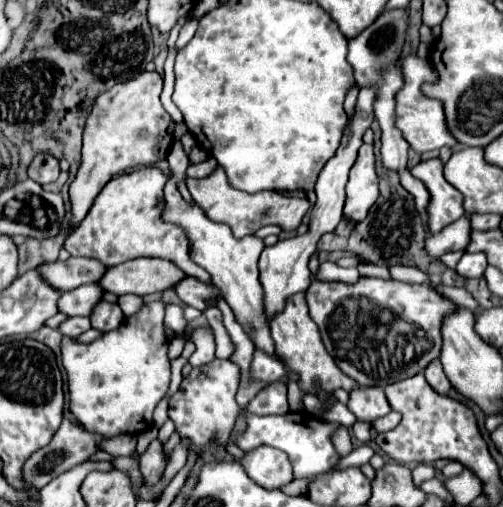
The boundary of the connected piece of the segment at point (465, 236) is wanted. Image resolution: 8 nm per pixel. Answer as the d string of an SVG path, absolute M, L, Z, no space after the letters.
M469 216L459 218L455 224L449 224L447 228L443 228L439 234L431 234L427 236L427 252L433 258L441 258L447 252L453 250L467 250L467 244L471 242L471 220Z

